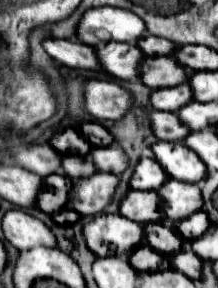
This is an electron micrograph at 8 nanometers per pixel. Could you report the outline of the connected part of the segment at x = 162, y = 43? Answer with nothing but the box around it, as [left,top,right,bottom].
[138,36,180,56]

